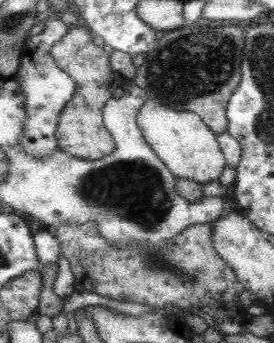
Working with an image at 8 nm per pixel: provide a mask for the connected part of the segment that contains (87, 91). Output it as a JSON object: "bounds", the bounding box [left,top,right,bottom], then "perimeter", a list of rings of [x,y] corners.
{"bounds":[51,24,120,161],"perimeter":[[[78,24],[72,26],[68,34],[52,47],[51,56],[56,65],[76,83],[72,99],[58,115],[55,133],[58,147],[78,158],[90,161],[102,159],[116,149],[115,140],[106,130],[102,119],[102,109],[116,93],[116,79],[120,79],[120,75],[116,75],[116,63],[112,63],[112,51],[104,51],[89,28]]]}

